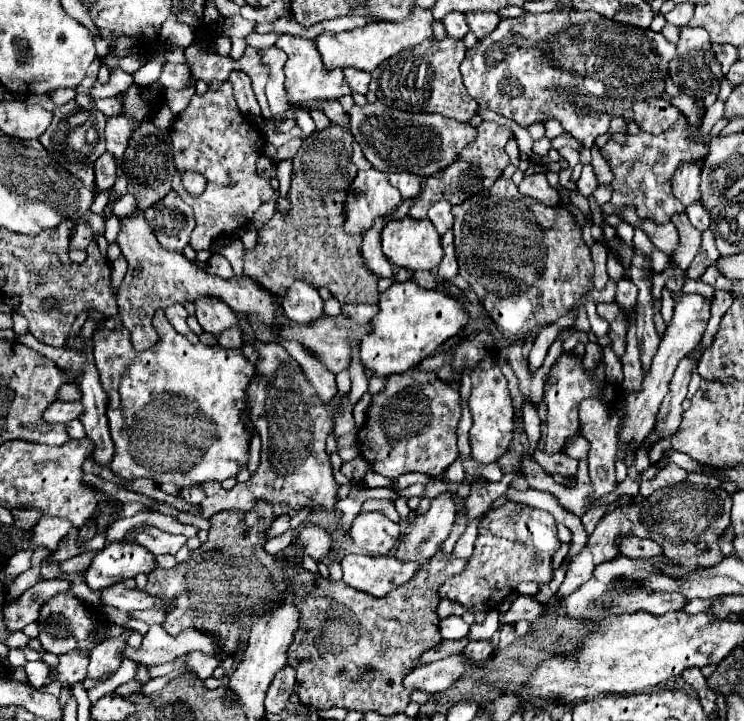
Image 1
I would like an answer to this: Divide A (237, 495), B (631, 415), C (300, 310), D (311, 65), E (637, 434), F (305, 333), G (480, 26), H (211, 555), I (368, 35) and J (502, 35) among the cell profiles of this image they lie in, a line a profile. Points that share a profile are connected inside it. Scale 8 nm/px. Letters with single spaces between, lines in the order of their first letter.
A
B E
C
D
F
G
H
I
J

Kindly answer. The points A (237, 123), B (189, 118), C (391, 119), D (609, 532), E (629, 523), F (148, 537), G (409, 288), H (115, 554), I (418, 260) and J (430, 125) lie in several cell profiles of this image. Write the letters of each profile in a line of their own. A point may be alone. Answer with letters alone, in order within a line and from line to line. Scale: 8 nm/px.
A B
C J
D E
F
G
H
I

